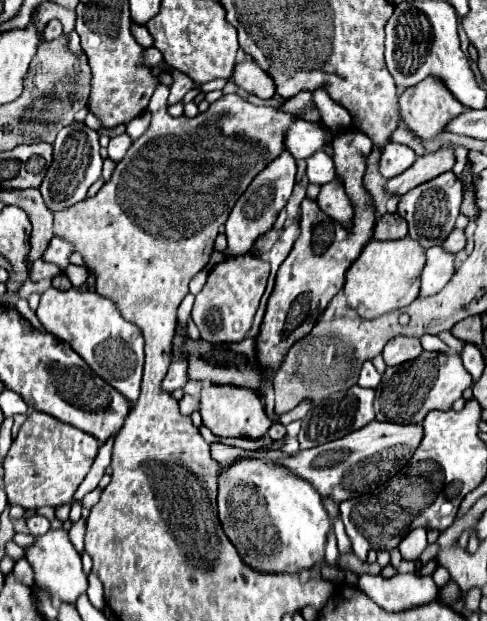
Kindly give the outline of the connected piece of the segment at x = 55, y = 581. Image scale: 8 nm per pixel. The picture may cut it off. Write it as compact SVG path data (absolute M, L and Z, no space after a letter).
M62 528L60 530L50 530L44 536L38 536L34 540L34 544L26 548L26 560L30 562L30 566L34 570L34 584L44 588L50 596L54 596L60 602L74 604L76 598L80 594L84 594L86 588L88 588L88 580L86 580L86 574L82 570L80 554L72 546L72 542L68 538L68 532L62 530Z

